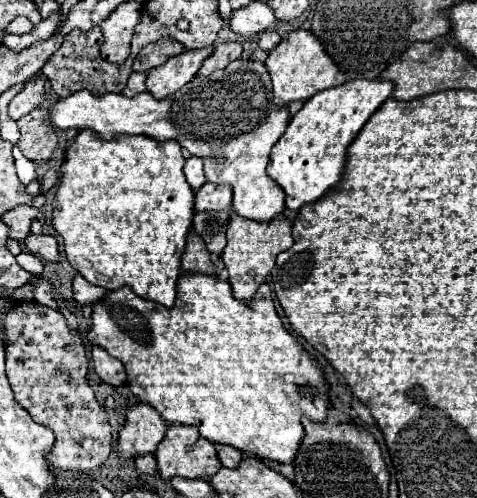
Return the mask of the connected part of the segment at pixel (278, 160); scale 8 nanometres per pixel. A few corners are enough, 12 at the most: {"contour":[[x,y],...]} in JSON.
{"contour":[[392,81],[318,91],[290,119],[268,175],[298,211],[342,177],[346,149]]}

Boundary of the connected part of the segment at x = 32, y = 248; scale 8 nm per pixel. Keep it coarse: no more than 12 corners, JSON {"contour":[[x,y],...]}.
{"contour":[[32,235],[22,239],[26,251],[58,259],[58,241],[52,235]]}

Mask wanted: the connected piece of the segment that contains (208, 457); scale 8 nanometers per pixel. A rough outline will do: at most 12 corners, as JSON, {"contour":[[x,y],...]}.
{"contour":[[170,425],[154,453],[164,479],[222,465],[196,427]]}

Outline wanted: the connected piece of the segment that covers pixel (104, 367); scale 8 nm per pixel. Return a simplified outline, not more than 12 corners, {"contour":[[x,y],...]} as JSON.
{"contour":[[92,347],[98,377],[120,387],[126,371],[104,349]]}

